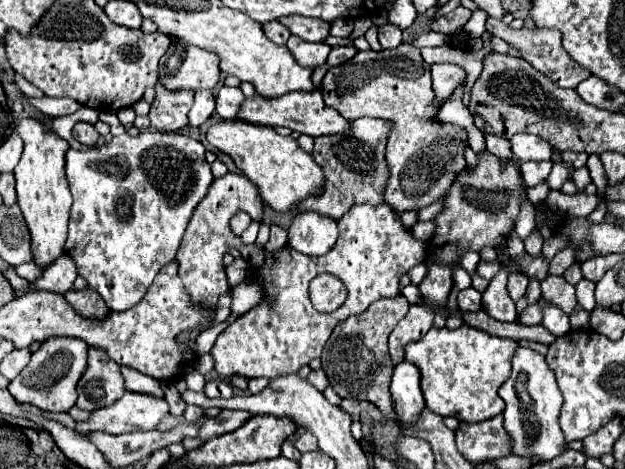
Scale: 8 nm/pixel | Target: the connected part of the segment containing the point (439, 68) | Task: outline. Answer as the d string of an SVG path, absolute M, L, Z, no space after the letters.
M441 62L433 64L433 88L437 92L437 100L445 100L453 94L453 90L461 84L465 84L467 74L461 66Z

